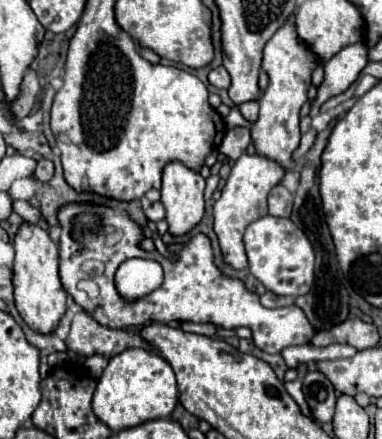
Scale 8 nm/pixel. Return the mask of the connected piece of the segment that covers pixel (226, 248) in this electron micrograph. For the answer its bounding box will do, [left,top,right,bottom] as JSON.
[214,154,284,268]

